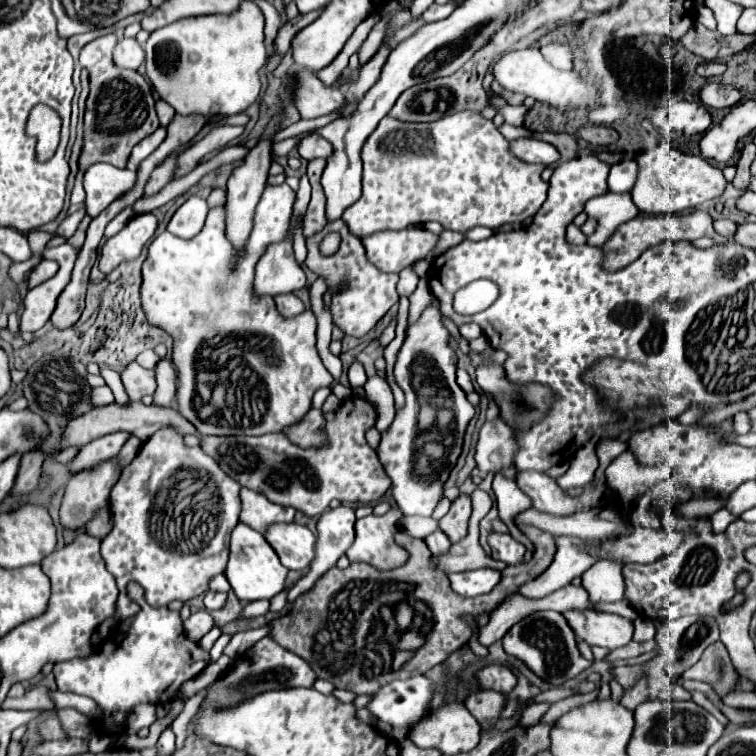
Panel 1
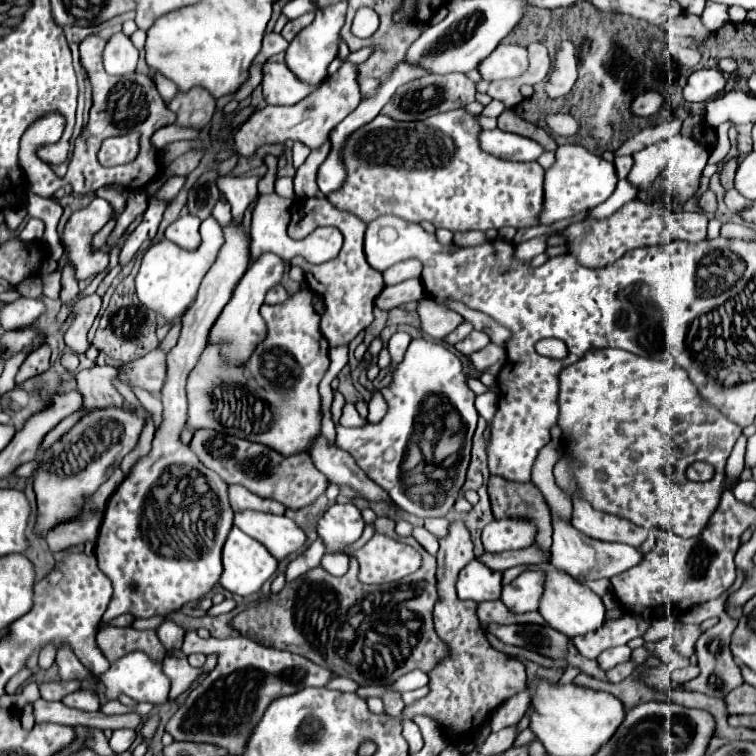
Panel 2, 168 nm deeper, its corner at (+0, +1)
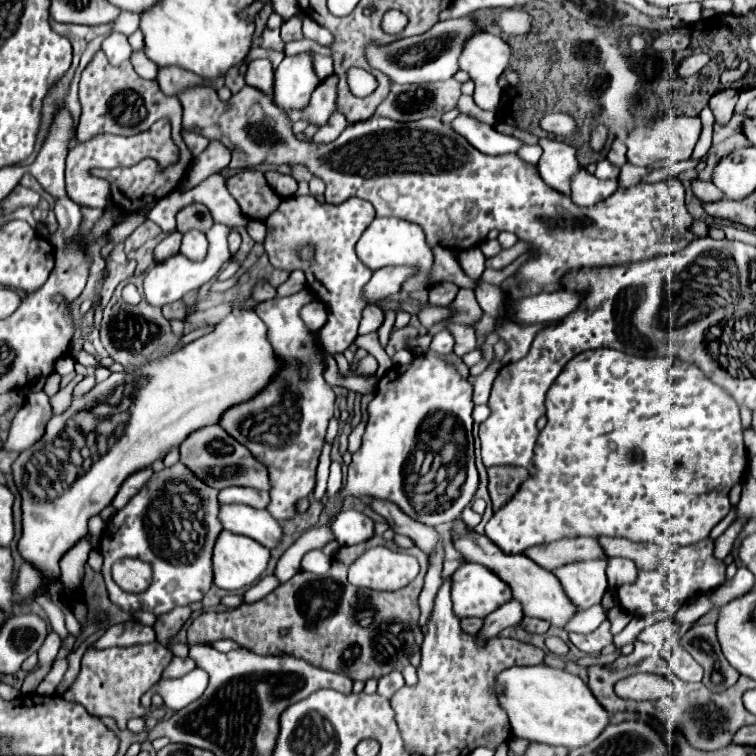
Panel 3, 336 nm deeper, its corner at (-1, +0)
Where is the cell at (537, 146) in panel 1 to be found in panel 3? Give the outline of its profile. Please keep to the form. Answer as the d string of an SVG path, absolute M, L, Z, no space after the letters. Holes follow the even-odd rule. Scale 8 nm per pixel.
M462 112L450 122L450 126L484 154L508 154L508 152L516 152L522 146L520 140L500 134L496 128Z

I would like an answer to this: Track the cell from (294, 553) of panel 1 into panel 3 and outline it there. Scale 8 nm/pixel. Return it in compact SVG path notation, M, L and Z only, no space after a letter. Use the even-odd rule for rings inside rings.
M220 504L220 524L234 534L248 536L266 548L280 544L282 528L268 510L248 508L244 504Z

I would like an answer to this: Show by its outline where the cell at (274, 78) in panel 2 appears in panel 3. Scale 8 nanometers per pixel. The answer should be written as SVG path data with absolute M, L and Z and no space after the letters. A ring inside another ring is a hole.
M252 60L252 62L248 62L248 70L244 74L244 80L248 86L260 88L262 92L266 92L270 96L272 86L274 86L274 70L268 60Z

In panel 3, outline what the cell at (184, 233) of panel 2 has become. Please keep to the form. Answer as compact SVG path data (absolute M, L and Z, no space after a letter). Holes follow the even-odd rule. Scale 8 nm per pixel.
M192 230L192 232L186 232L186 234L184 234L180 252L182 252L186 258L190 258L190 260L200 262L200 260L204 260L204 256L206 256L206 248L208 248L206 236L204 236L202 232L198 232L198 230Z

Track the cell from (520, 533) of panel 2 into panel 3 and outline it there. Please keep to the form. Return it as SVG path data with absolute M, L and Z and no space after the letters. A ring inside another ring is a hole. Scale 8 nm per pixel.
M612 348L586 350L574 356L554 380L546 394L546 426L540 430L536 452L532 464L528 466L528 480L520 484L520 492L500 510L494 512L490 522L486 524L486 536L508 554L522 554L526 548L536 544L548 544L552 540L562 540L564 536L616 536L632 542L650 542L658 546L686 546L696 544L708 538L710 530L730 512L728 492L734 484L738 484L748 474L748 452L742 442L742 424L736 400L724 392L718 384L714 384L698 366L690 362L682 362L676 356L656 356L656 358L640 358L630 356Z

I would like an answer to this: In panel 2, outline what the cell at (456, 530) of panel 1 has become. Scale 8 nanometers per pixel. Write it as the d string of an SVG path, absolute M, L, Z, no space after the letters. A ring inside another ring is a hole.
M451 521L449 531L441 537L441 547L437 553L437 587L439 601L433 611L435 631L447 641L451 647L451 655L443 659L433 671L429 671L429 695L415 701L411 707L403 709L403 719L411 719L413 715L429 715L439 721L443 733L453 741L463 735L463 739L473 739L475 731L491 717L497 705L523 691L527 685L525 665L517 659L511 659L499 651L495 651L485 639L485 631L481 631L479 619L475 615L477 603L459 601L455 593L455 583L459 571L475 559L473 555L473 539L463 521Z

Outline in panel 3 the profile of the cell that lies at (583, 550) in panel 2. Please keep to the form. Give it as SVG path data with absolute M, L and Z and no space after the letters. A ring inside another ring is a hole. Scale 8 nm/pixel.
M588 560L566 564L554 570L554 576L560 580L568 600L576 604L578 612L600 604L608 586L606 564L608 560Z

